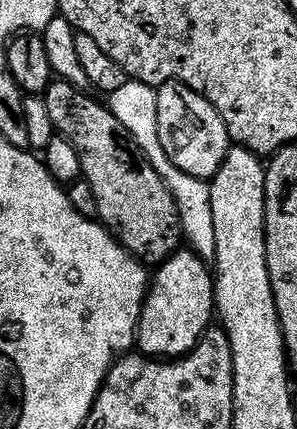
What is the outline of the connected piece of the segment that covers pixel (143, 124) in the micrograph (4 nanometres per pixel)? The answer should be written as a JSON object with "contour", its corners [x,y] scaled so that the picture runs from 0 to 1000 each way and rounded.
{"contour":[[[455,186],[414,191],[401,205],[384,205],[384,214],[360,219],[357,245],[370,261],[384,261],[384,270],[397,270],[411,298],[424,298],[424,308],[438,308],[451,336],[492,364],[492,373],[519,392],[519,401],[532,401],[532,410],[545,410],[559,438],[572,438],[572,448],[586,457],[586,476],[599,485],[599,513],[630,580],[646,583],[680,604],[721,604],[721,513],[707,497],[700,424],[690,417],[640,410],[640,401],[613,401],[613,392],[572,382],[559,354],[545,345],[545,326],[532,326],[525,203]]]}

